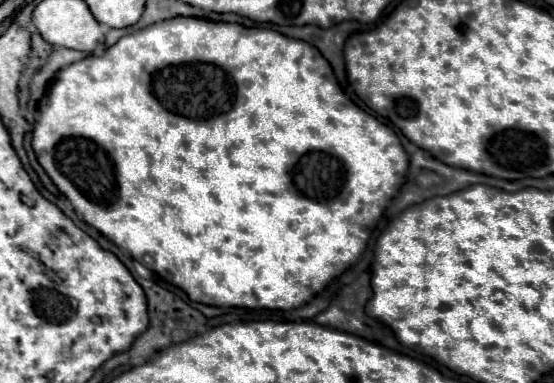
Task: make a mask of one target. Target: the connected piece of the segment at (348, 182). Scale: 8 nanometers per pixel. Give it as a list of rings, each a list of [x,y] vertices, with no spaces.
[[[175,16],[127,34],[109,46],[103,54],[99,52],[61,68],[45,96],[39,100],[39,118],[33,128],[31,146],[39,164],[59,188],[59,192],[69,198],[75,212],[79,212],[87,224],[97,228],[121,250],[129,252],[137,262],[157,272],[163,280],[185,290],[193,302],[253,310],[299,308],[317,292],[321,292],[333,278],[341,276],[349,266],[353,266],[359,260],[373,226],[387,208],[385,204],[391,202],[395,192],[403,186],[405,170],[409,166],[409,156],[403,150],[397,134],[389,126],[381,124],[375,116],[359,110],[343,94],[329,62],[315,46],[303,40],[287,38],[269,28],[247,28],[241,24],[211,22],[185,16]]]

